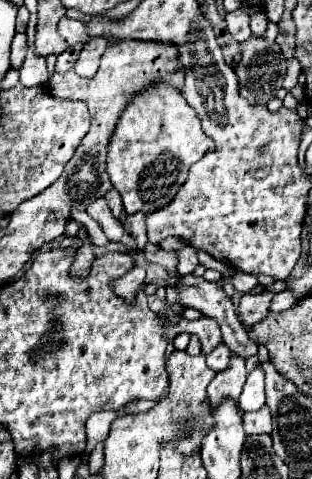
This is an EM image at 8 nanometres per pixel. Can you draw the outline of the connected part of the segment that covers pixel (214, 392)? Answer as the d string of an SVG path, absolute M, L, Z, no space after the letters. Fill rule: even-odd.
M232 354L230 368L224 372L218 372L216 378L208 386L208 398L210 398L212 406L218 406L218 402L222 402L222 398L232 398L238 402L240 392L246 382L246 374L248 372L244 368L244 360L238 358L236 354Z

